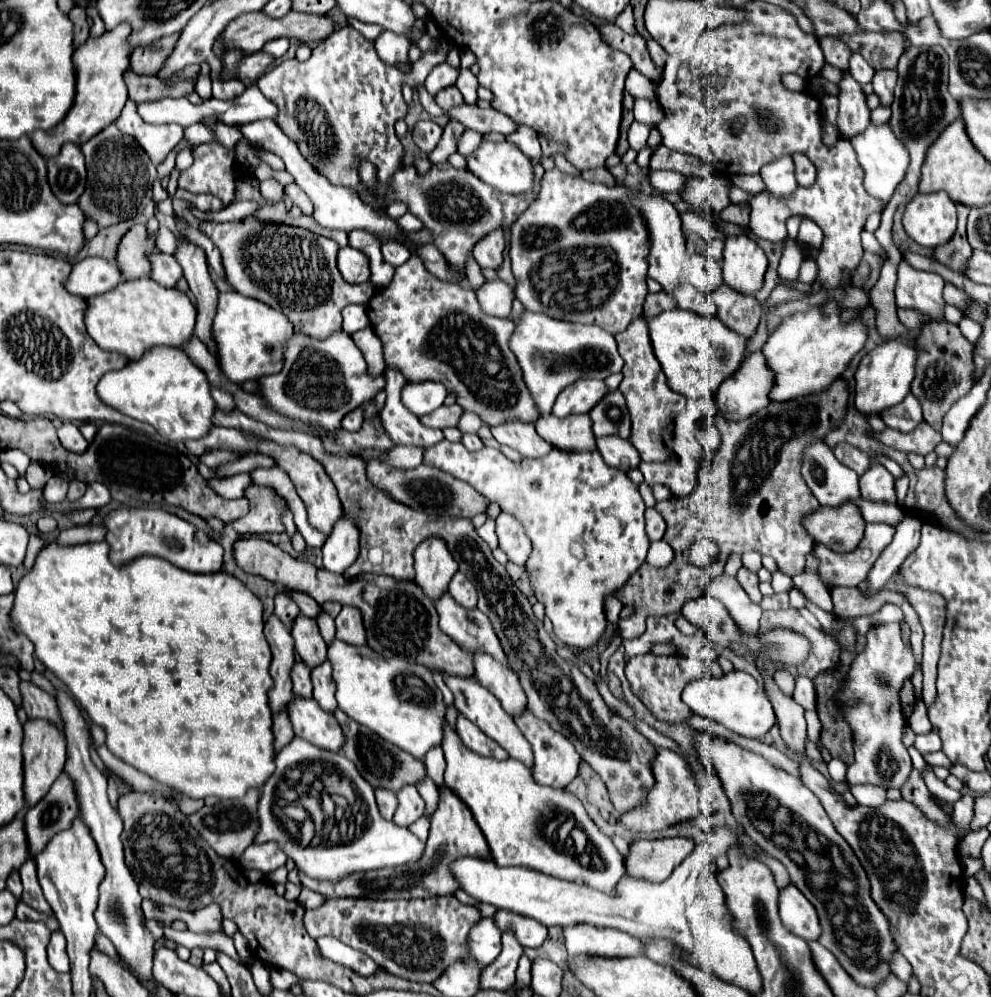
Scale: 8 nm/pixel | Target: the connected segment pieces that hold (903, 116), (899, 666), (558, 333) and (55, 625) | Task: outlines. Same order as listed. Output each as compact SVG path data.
M909 47L899 59L897 75L899 75L899 81L895 87L895 101L891 105L889 125L895 137L899 137L903 145L907 145L911 163L905 179L899 183L893 199L887 203L887 209L891 211L895 211L897 205L907 205L913 199L919 185L923 157L931 147L931 141L935 141L935 137L943 133L943 129L951 121L957 119L957 103L953 103L953 97L949 95L949 91L945 91L947 89L947 53L941 47Z
M871 623L871 629L867 631L867 645L851 663L845 683L837 691L837 707L843 711L843 717L853 731L855 763L847 769L849 785L863 783L879 785L883 789L899 789L907 781L913 765L905 745L901 743L907 723L903 717L899 691L903 689L903 683L913 677L915 669L917 663L911 645L901 639L901 625Z
M523 311L509 337L509 349L515 353L523 371L523 381L531 391L541 415L549 415L555 397L569 385L581 379L605 379L619 373L623 359L617 351L615 337L597 325L579 325L545 317L543 313Z
M57 543L45 545L35 565L29 573L25 573L17 589L13 591L15 603L11 609L11 625L17 633L25 635L33 641L33 655L67 687L67 691L79 701L79 705L87 711L91 723L105 729L107 747L109 751L125 761L127 765L135 767L137 771L149 775L151 779L173 787L175 791L191 797L203 799L209 795L221 799L241 799L247 789L261 787L267 777L273 773L273 733L271 733L271 709L267 703L267 691L271 689L271 651L267 639L263 635L263 605L261 601L233 575L229 573L189 573L165 559L143 555L133 559L123 567L115 567L109 561L109 543L83 543L83 545L67 545L59 547Z

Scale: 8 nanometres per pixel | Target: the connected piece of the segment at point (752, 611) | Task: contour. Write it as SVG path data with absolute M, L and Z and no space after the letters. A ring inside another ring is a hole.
M721 573L707 585L703 591L705 597L715 597L725 605L725 609L731 613L731 619L735 621L737 629L745 635L759 633L759 619L761 619L761 607L755 605L745 589L737 583L735 577Z

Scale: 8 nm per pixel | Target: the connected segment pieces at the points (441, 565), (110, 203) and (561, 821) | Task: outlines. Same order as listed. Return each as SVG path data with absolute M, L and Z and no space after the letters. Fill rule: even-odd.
M439 537L425 539L415 549L415 583L423 589L425 597L437 601L457 571L457 563L451 557L447 545Z
M109 125L93 139L83 143L81 151L87 161L87 189L77 203L85 217L95 221L99 227L109 227L143 213L147 203L153 199L151 185L157 179L157 169L147 153L143 153L143 149L133 141L133 137L127 137L119 133L115 125Z
M447 721L443 733L441 747L447 759L445 785L471 809L487 839L491 859L497 865L525 865L539 873L565 881L581 881L597 891L615 895L615 885L625 875L625 861L613 841L587 817L577 797L563 789L539 785L521 761L497 761L469 751ZM573 829L579 829L585 835L583 847L575 847L575 841L571 839Z

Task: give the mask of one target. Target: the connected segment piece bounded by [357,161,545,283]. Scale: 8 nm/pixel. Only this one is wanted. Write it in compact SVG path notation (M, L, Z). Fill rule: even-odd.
M363 161L357 165L359 181L379 201L379 207L389 207L395 201L401 201L407 205L407 211L423 221L423 225L433 233L433 245L443 253L447 265L453 271L453 283L465 281L465 265L473 251L473 247L487 235L491 229L503 229L511 227L513 221L535 201L539 195L539 185L543 177L543 167L535 165L535 189L531 193L523 195L507 195L499 193L491 185L483 183L479 177L475 177L467 169L455 169L449 163L439 163L429 169L429 173L419 175L413 165L405 165L403 169L395 171L395 177L391 179L391 185L379 185L379 179L375 177L377 169L371 165L371 161Z

